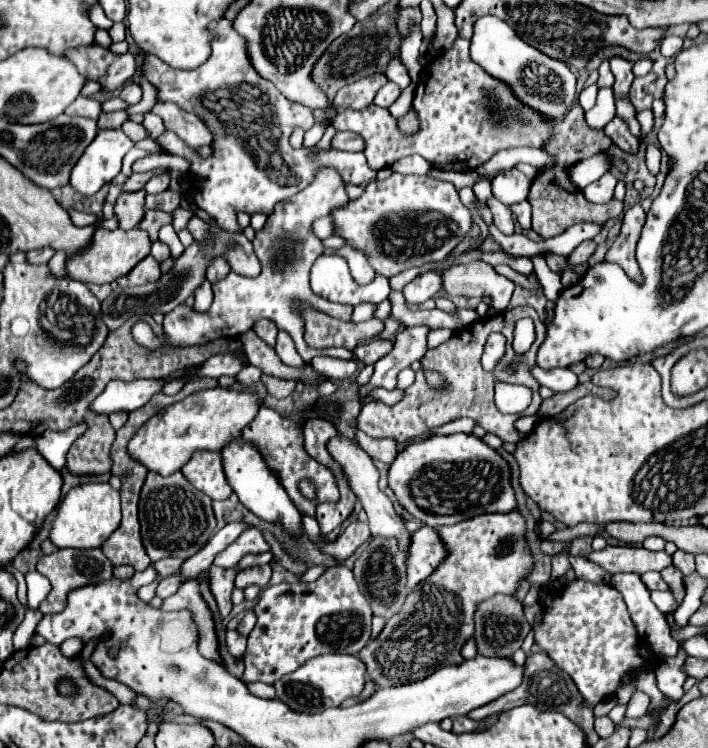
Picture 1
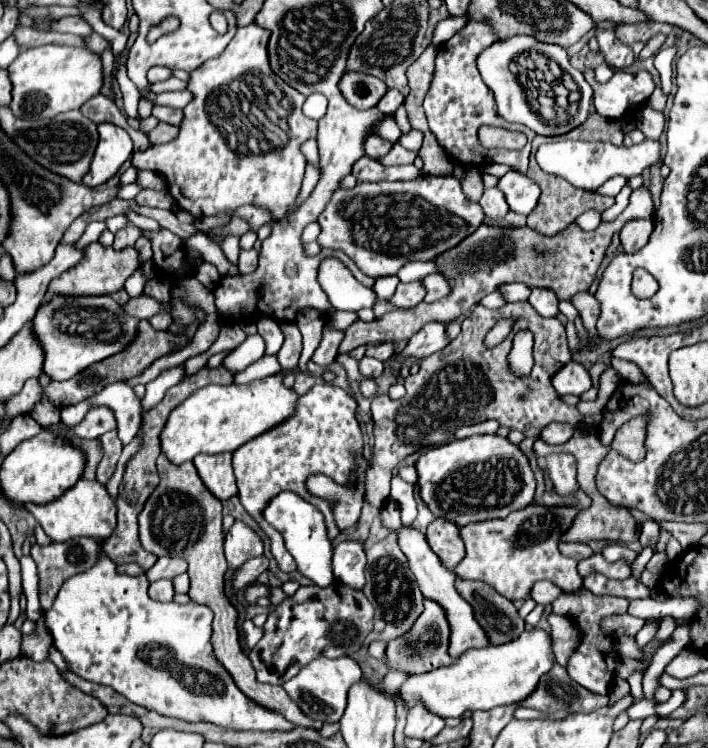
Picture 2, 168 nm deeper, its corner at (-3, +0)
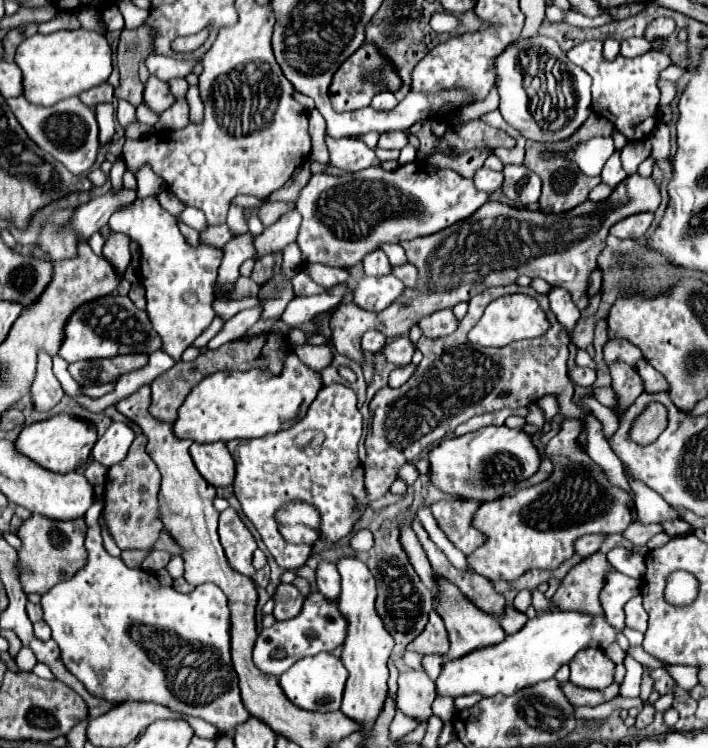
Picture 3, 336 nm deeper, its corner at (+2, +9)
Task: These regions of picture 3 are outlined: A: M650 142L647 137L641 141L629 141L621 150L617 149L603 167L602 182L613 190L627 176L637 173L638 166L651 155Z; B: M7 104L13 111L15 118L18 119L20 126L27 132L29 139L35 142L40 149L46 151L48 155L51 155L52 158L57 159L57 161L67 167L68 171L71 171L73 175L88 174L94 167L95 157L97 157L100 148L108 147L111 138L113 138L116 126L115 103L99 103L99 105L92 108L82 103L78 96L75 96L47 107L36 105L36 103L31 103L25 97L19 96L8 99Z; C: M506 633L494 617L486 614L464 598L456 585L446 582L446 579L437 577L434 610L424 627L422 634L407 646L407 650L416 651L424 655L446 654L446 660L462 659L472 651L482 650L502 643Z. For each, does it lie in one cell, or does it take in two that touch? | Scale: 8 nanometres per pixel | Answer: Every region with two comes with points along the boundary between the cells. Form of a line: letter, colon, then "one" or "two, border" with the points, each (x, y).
A: two, border (620, 150), (618, 158), (623, 170), (628, 175)
B: two, border (94, 108), (99, 144), (102, 147)
C: two, border (434, 609), (442, 618), (447, 631), (449, 647), (446, 653)

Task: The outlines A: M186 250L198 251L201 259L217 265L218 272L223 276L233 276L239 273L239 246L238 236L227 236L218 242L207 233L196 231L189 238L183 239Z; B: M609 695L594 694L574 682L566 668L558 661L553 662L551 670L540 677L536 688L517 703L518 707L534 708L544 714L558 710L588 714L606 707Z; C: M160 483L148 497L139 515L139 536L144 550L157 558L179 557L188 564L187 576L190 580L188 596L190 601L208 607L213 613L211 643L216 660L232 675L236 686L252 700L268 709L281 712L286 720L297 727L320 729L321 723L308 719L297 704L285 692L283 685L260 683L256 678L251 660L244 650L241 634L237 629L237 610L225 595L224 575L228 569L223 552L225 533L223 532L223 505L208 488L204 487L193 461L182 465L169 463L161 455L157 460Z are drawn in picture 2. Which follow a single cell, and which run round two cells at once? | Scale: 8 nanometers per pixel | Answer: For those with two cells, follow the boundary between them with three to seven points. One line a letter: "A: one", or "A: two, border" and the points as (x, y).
A: two, border (219, 242), (218, 245), (224, 257), (237, 266)
B: one
C: one

